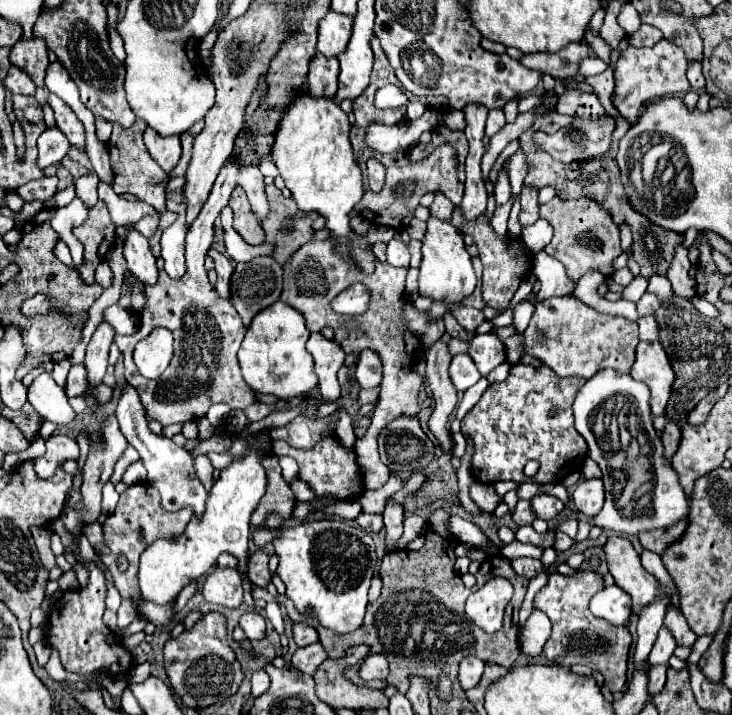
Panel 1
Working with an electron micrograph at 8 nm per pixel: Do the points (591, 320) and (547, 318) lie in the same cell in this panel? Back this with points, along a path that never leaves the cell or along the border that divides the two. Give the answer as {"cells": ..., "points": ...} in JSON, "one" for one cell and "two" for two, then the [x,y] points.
{"cells":"one","points":[[570,312]]}

